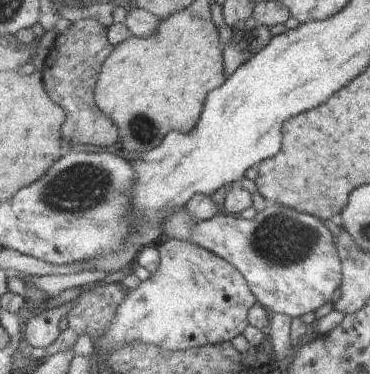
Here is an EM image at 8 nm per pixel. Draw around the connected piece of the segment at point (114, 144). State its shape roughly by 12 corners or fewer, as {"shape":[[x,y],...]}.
{"shape":[[96,19],[59,34],[44,61],[61,135],[118,150],[95,95],[115,49]]}

